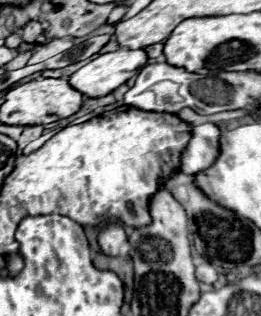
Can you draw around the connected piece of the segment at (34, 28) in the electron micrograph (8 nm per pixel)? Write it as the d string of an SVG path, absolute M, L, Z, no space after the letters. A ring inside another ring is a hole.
M30 21L22 31L20 31L22 39L26 43L36 43L36 39L42 35L42 25L38 21Z

